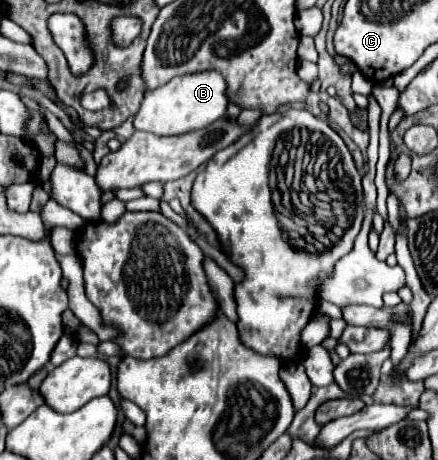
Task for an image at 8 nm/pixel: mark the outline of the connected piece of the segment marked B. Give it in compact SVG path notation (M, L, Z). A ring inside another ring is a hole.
M218 71L180 75L168 81L166 85L144 95L140 111L136 113L134 119L134 127L156 135L180 135L208 127L226 113L226 107L228 107L226 81Z

